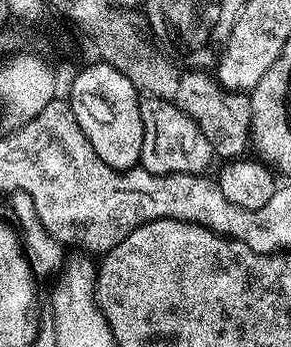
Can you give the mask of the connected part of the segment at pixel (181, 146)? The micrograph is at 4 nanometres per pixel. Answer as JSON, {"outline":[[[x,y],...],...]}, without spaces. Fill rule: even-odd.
{"outline":[[[145,98],[141,100],[143,118],[143,150],[140,167],[146,168],[156,176],[174,176],[175,174],[201,174],[206,171],[209,160],[214,159],[213,148],[203,138],[199,126],[183,114],[174,104],[166,100]]]}

